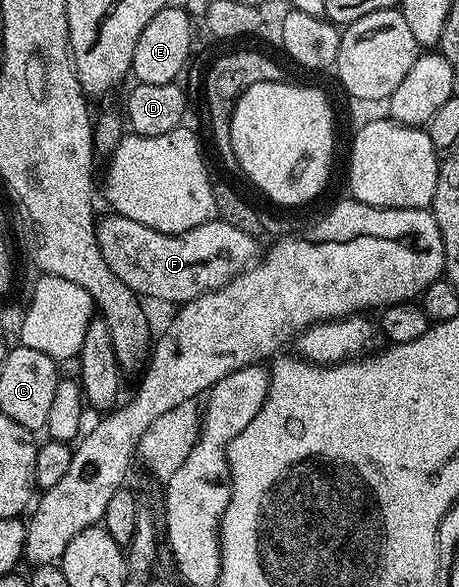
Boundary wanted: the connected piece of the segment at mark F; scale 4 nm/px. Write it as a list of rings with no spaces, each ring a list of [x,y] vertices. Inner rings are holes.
[[[108,213],[97,222],[96,240],[106,265],[110,265],[110,273],[114,273],[118,281],[126,281],[130,290],[145,300],[161,299],[175,305],[183,305],[226,285],[258,259],[257,240],[219,217],[189,231],[167,235],[138,221],[130,221],[125,215]]]

